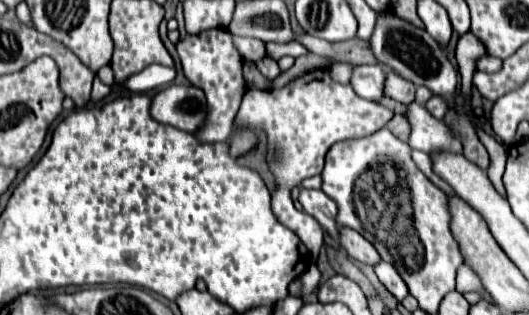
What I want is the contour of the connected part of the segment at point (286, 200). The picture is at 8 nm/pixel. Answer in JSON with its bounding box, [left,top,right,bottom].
[235,68,393,258]

